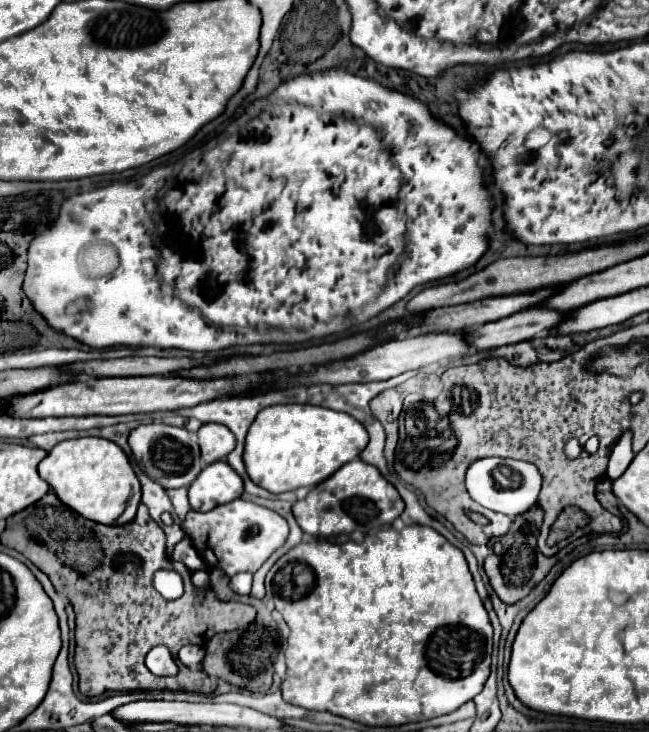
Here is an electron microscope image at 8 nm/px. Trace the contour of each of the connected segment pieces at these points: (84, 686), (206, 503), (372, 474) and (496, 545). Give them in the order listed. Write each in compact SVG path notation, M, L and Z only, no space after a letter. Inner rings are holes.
M49 492L39 502L7 518L1 542L27 556L51 578L57 592L69 596L77 614L75 668L79 674L79 692L85 696L99 696L107 690L185 690L211 694L217 682L185 664L177 664L179 674L175 678L153 676L143 662L147 652L157 644L165 644L177 660L177 652L185 644L205 644L217 632L237 630L255 620L253 606L223 602L211 588L195 588L191 584L189 568L169 558L161 526L151 520L143 504L131 524L103 526L67 508ZM127 554L141 558L141 566L117 566L119 556ZM159 568L173 568L183 576L185 594L181 598L169 602L153 588L153 572Z
M225 460L203 468L195 482L189 486L189 502L197 512L207 512L219 504L239 498L241 494L243 480Z
M355 460L317 484L307 498L295 502L293 514L301 530L309 536L351 534L355 530L361 530L363 534L375 534L385 524L393 524L393 520L401 516L403 508L405 504L399 492L381 476L381 472L363 460Z
M535 506L529 512L519 514L505 536L491 538L489 542L489 556L485 558L483 568L491 588L505 604L515 604L517 600L527 596L533 590L533 586L539 584L551 570L551 560L545 558L537 548L537 534L541 522L543 522L543 510Z

